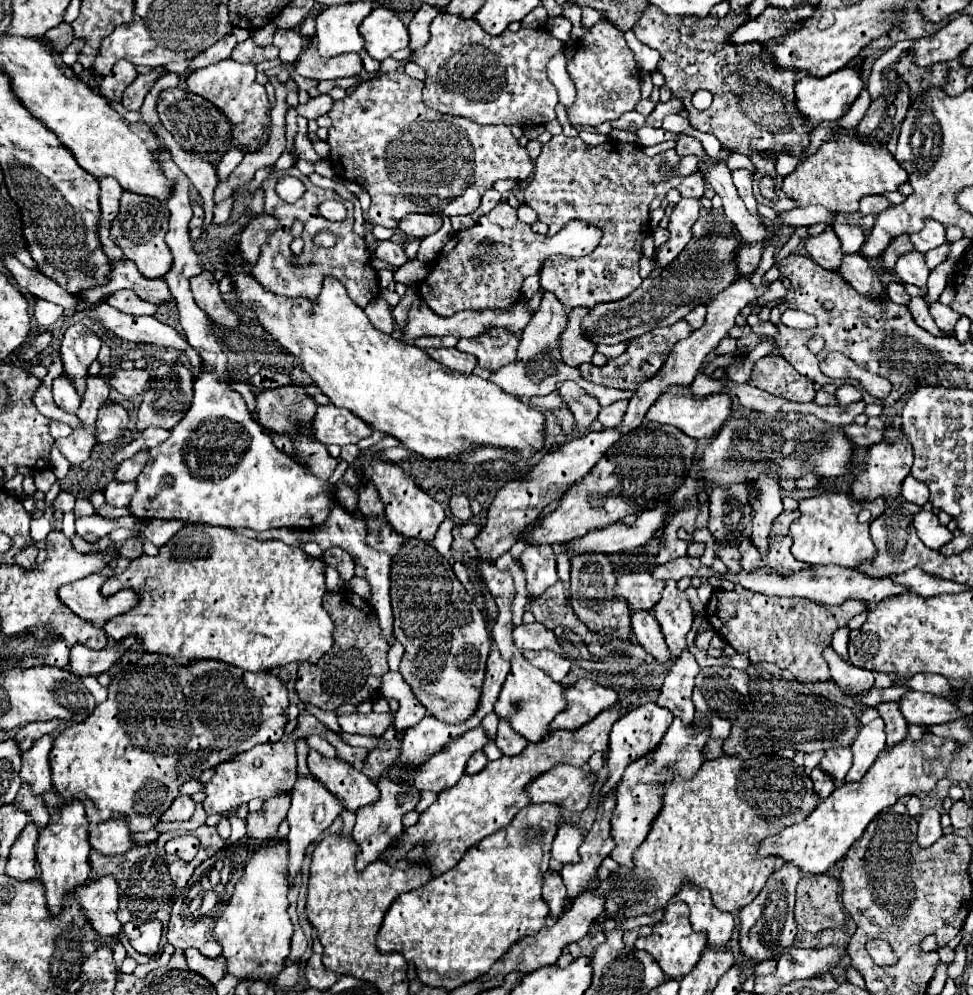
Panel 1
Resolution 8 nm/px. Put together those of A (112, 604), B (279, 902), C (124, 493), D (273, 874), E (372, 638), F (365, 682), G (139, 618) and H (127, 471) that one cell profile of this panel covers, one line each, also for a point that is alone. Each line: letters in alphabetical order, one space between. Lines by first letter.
A
B D
C
E F
G
H

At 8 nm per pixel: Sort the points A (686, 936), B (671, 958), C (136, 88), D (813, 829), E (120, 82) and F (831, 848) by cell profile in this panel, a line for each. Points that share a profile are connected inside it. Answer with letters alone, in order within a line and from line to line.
A B
C
D F
E

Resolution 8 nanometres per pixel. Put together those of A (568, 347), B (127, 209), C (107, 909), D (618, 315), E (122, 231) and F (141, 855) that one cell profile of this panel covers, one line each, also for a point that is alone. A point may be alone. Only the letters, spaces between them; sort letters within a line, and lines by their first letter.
A
B E
C
D
F

